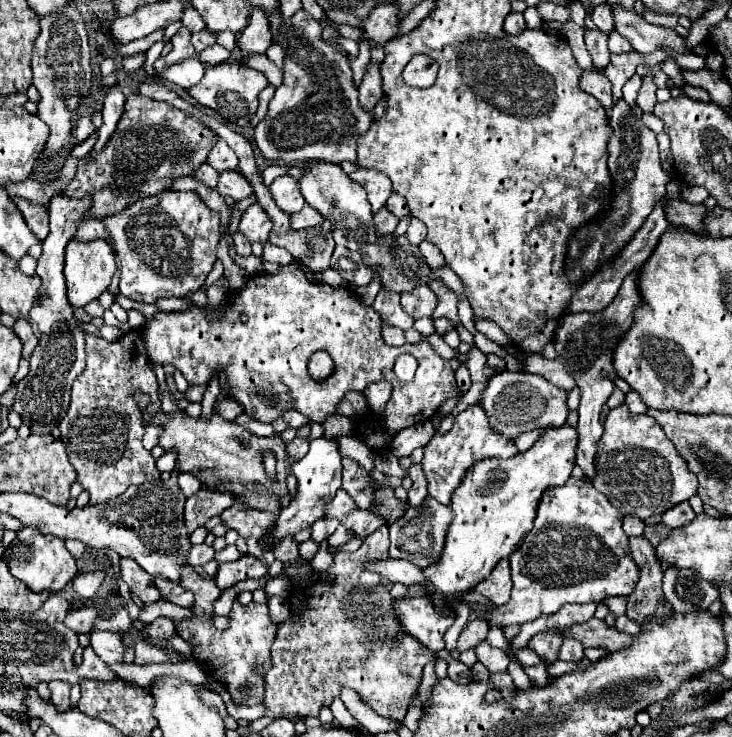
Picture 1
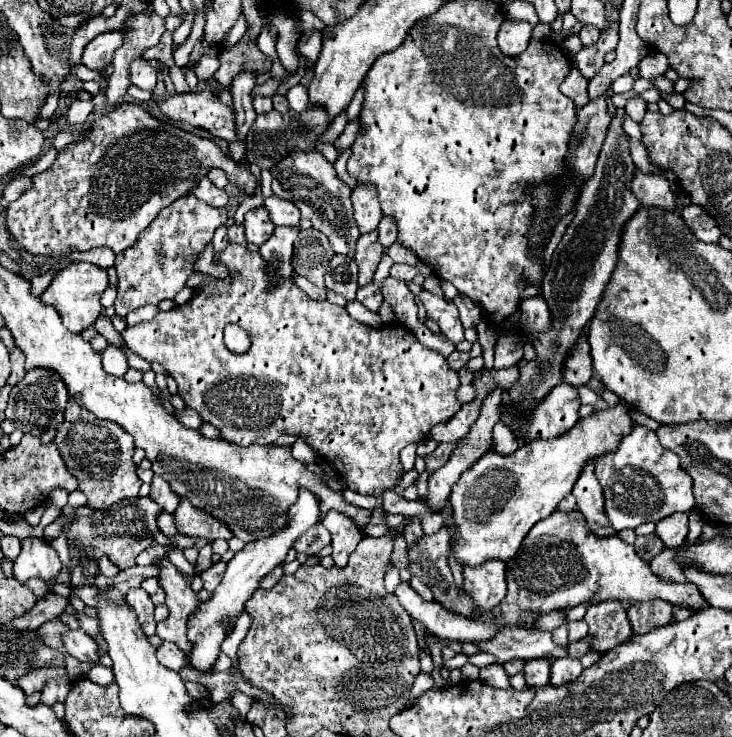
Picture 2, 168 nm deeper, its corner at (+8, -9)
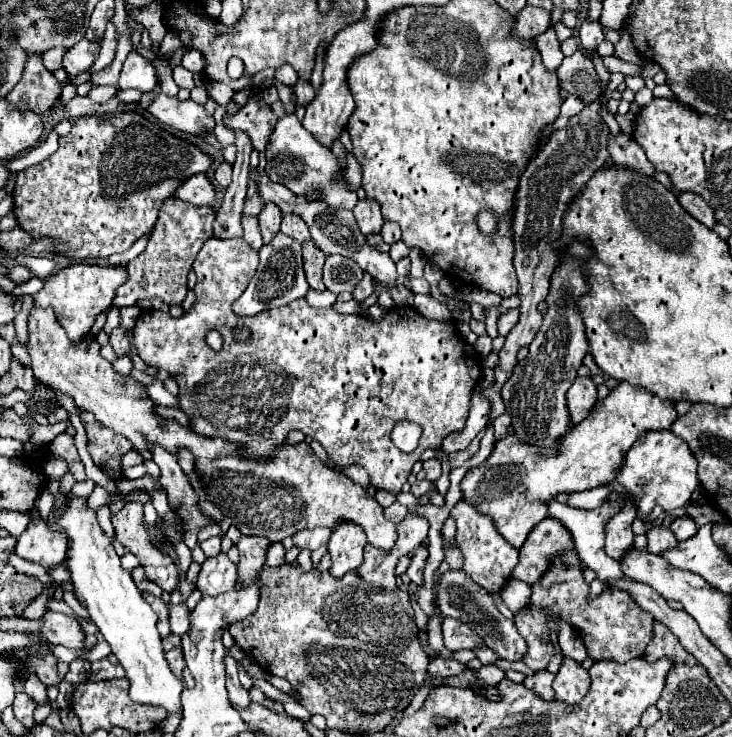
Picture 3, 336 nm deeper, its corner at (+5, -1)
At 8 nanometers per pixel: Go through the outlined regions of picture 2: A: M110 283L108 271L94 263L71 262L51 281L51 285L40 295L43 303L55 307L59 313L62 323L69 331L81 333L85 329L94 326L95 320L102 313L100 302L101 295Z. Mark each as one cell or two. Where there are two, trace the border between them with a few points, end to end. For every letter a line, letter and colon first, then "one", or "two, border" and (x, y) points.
A: one

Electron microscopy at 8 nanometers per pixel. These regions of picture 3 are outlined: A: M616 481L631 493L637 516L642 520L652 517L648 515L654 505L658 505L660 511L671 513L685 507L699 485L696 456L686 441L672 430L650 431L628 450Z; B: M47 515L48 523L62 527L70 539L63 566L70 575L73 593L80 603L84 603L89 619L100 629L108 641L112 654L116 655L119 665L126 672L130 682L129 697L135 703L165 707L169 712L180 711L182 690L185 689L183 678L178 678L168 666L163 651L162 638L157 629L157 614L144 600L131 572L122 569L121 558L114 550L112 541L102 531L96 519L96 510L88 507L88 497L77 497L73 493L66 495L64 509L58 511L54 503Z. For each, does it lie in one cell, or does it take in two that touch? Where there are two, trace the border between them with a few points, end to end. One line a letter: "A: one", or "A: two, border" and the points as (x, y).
A: one
B: one

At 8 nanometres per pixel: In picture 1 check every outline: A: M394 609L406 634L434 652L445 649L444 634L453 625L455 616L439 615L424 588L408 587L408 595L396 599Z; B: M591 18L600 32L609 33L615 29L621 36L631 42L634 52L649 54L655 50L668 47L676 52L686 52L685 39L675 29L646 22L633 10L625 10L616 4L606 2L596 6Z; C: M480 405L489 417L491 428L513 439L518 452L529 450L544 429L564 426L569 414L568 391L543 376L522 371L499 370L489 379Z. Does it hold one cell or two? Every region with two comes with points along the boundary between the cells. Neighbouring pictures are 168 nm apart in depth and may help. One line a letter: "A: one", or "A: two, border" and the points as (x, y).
A: one
B: two, border (605, 4), (609, 6), (612, 13), (612, 26), (614, 28)
C: two, border (541, 431), (538, 428), (536, 430), (524, 431), (513, 439)

